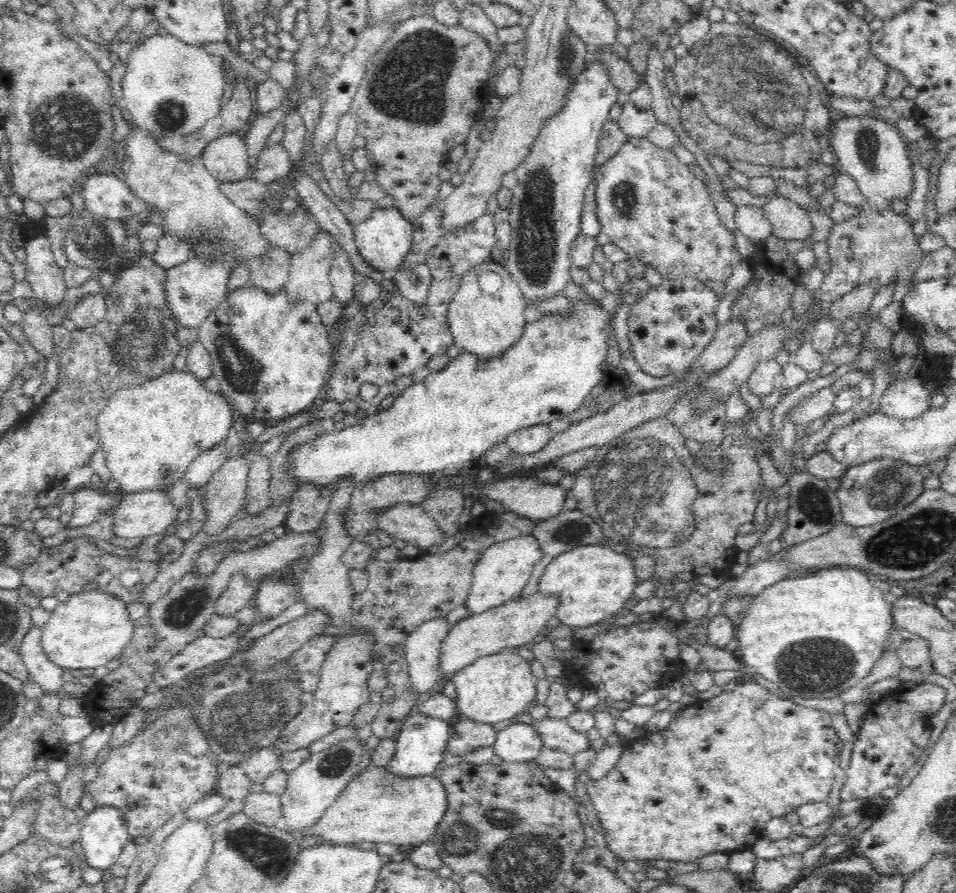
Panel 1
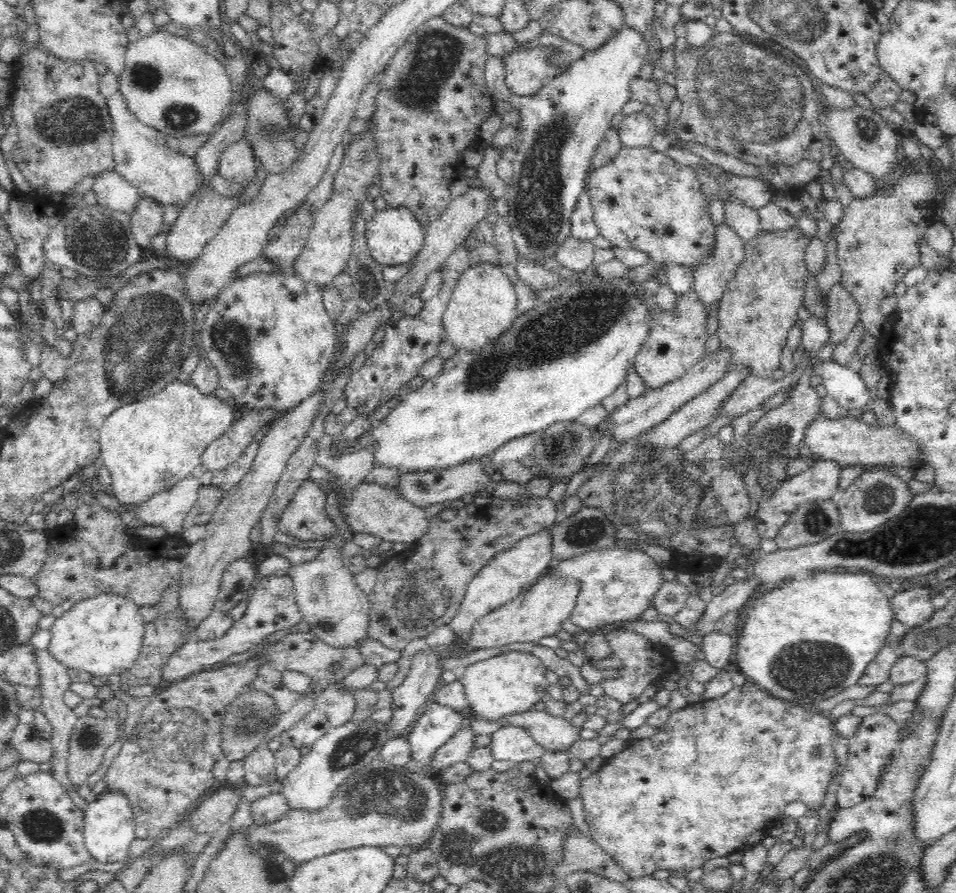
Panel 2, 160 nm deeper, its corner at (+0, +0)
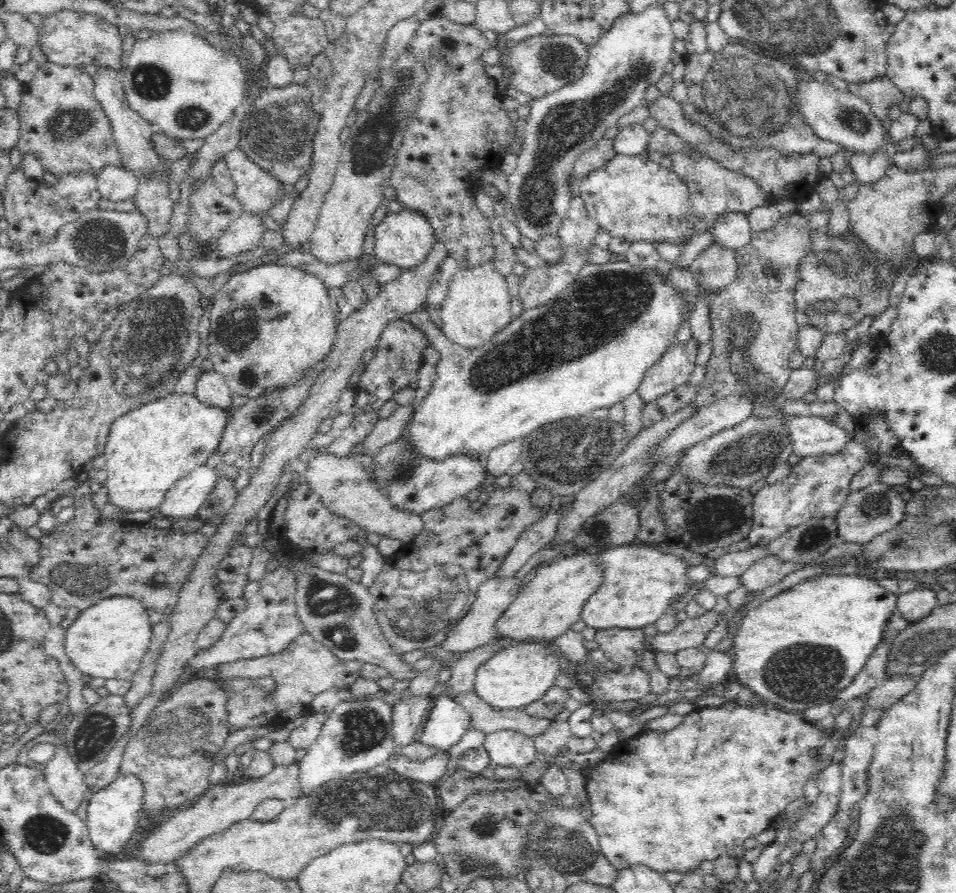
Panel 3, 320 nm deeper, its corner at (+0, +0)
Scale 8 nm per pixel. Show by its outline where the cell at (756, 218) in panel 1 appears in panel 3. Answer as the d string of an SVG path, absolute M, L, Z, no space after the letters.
M724 212L714 227L715 242L736 250L750 244L753 230L748 215L744 212Z

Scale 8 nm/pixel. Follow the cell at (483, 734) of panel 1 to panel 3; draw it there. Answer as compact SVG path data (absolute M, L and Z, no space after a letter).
M437 749L427 756L426 760L408 760L406 757L390 757L387 764L396 769L402 776L424 781L426 784L434 784L439 778L448 773L450 764L448 750Z

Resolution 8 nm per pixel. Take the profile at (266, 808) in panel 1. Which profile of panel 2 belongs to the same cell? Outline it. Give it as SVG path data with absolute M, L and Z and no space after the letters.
M283 793L260 796L245 804L254 827L270 826L283 818L290 810Z

